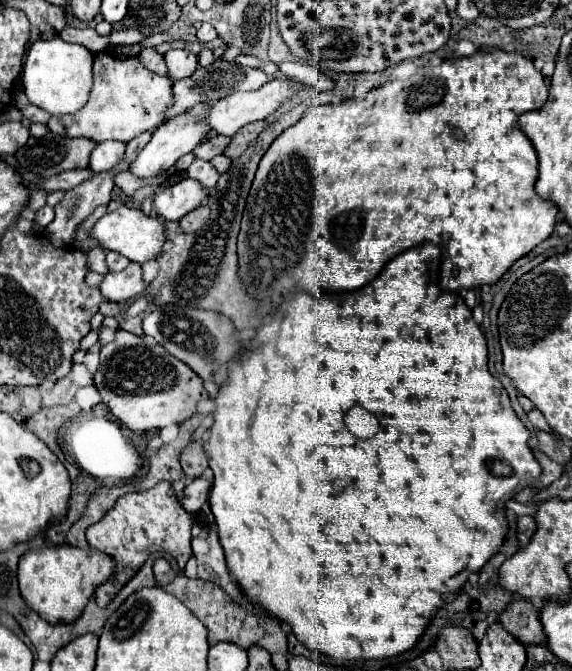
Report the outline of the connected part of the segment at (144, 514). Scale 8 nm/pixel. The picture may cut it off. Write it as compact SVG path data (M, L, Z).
M166 481L158 483L150 491L128 493L120 497L114 509L108 511L102 521L98 521L86 531L88 545L110 555L116 561L112 577L96 589L98 607L104 609L116 597L116 593L138 573L138 569L144 565L148 555L154 551L166 551L178 561L178 567L184 569L186 561L192 557L190 529L192 529L192 521Z

